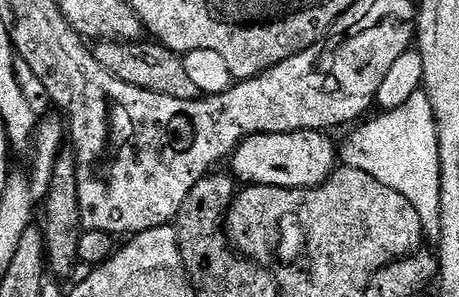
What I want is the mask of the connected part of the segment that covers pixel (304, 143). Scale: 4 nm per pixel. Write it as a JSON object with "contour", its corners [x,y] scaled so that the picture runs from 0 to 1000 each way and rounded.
{"contour":[[[625,444],[623,451],[562,451],[536,465],[501,529],[503,589],[525,623],[606,626],[608,633],[691,633],[723,589],[736,552],[736,498],[723,488],[721,455],[706,444]]]}

